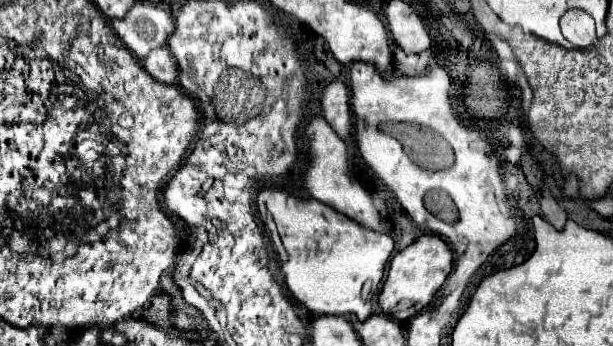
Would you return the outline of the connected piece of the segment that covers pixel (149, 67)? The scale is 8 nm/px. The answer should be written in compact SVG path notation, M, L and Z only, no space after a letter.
M157 48L153 50L145 60L143 60L143 68L159 82L163 84L175 84L177 80L177 68L175 68L175 58L171 56L169 48Z

